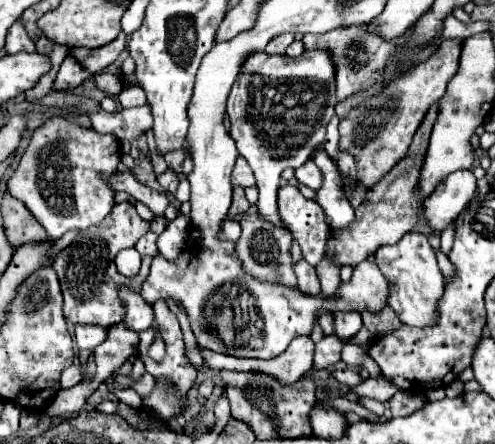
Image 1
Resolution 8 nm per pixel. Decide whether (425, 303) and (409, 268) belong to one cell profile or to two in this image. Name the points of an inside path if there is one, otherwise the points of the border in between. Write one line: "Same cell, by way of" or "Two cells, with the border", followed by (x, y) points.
Same cell, by way of (412, 291)

